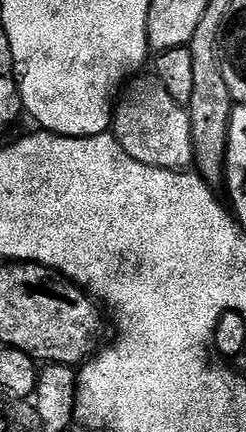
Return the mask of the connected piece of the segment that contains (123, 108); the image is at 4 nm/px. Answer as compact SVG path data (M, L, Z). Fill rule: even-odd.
M137 76L124 87L115 106L111 133L139 164L164 170L188 171L193 166L193 141L188 109L171 100L167 88L155 76Z

